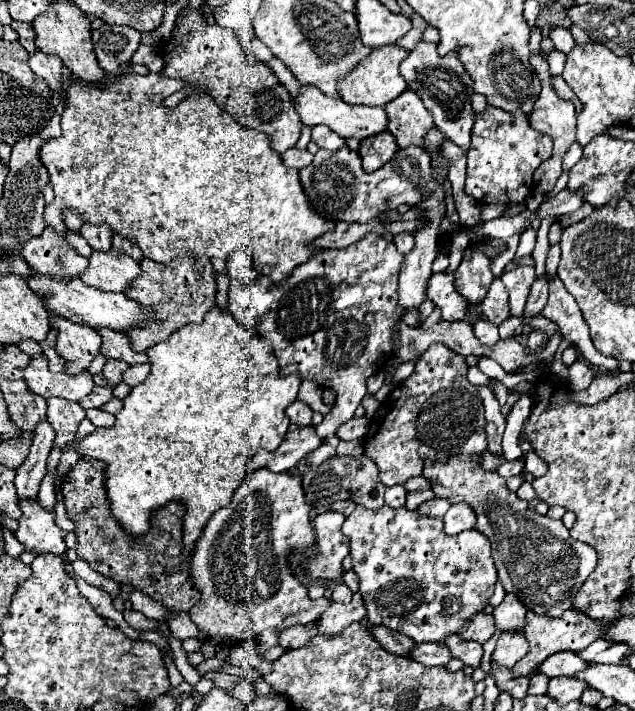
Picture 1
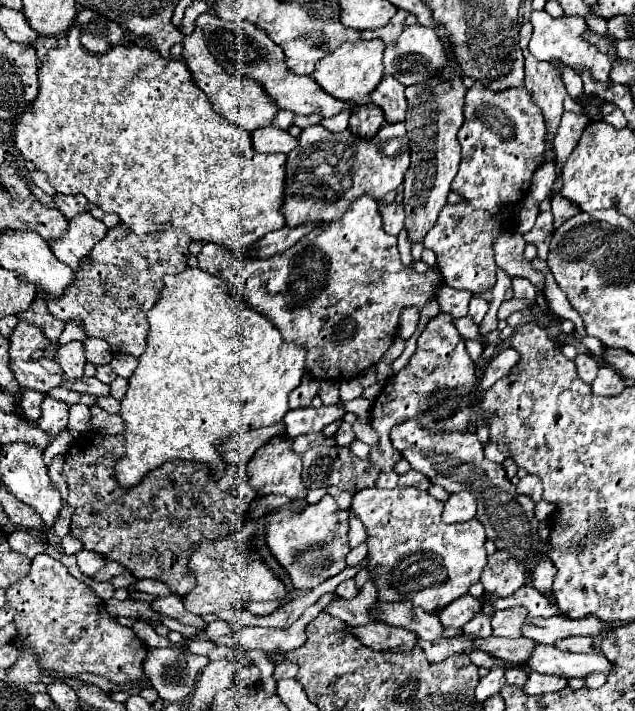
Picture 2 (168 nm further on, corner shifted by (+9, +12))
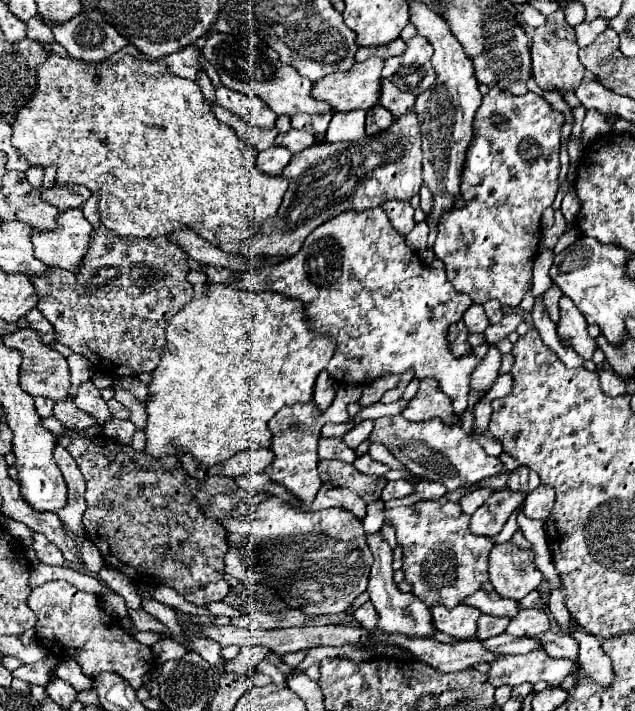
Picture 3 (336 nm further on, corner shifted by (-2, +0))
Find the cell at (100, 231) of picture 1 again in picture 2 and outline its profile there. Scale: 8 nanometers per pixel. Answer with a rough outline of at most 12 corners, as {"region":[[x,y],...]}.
{"region":[[83,194],[53,196],[55,208],[67,220],[87,212]]}

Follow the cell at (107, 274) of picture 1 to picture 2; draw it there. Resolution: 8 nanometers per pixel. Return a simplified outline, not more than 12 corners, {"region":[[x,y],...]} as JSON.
{"region":[[89,212],[69,220],[61,238],[47,240],[57,260],[75,270],[107,226]]}

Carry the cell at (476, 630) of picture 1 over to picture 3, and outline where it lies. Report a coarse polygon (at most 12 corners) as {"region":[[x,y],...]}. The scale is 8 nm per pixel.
{"region":[[430,608],[436,630],[470,640],[476,634],[480,610]]}

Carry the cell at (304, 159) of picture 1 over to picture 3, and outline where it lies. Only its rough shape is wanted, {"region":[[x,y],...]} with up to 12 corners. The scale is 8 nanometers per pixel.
{"region":[[270,146],[258,154],[264,174],[282,174],[292,158],[284,146]]}

